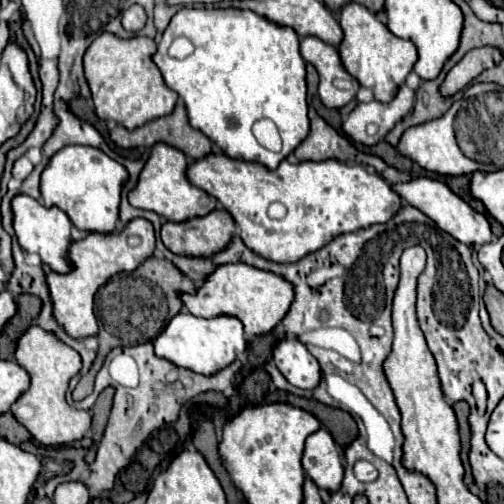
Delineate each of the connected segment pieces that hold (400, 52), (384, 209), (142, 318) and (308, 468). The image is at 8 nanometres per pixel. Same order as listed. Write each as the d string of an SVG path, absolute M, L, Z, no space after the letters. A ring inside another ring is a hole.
M356 3L344 5L344 9L340 9L338 21L344 31L344 37L338 45L338 55L344 69L352 77L356 77L362 87L372 89L376 101L380 103L392 101L398 87L404 83L406 75L412 71L418 59L414 43L390 33L388 27L382 21L378 21L372 11L364 9L364 5L356 5Z
M212 151L206 157L192 161L186 167L186 177L192 185L204 189L208 195L218 199L222 207L232 215L240 229L240 239L248 249L252 249L256 255L274 261L274 263L292 263L300 261L300 257L306 257L308 253L314 253L316 249L322 249L328 245L328 241L352 233L364 227L370 227L374 223L384 223L388 221L402 205L400 197L392 191L390 183L382 179L376 173L368 173L362 165L348 165L336 159L326 159L326 161L300 161L300 163L290 163L282 161L276 171L268 171L258 163L246 163L246 161L236 161L226 157L220 151ZM280 201L286 205L288 213L284 219L274 221L268 217L268 205Z
M148 257L134 271L118 273L110 277L96 297L96 311L98 311L98 323L100 323L98 355L90 371L80 379L80 383L72 391L72 399L80 401L92 393L94 377L102 367L102 361L110 349L120 347L120 343L138 345L144 341L152 341L152 337L160 333L160 329L154 329L154 327L164 327L182 309L182 301L178 299L178 293L182 291L194 293L194 289L196 287L190 283L190 279L186 279L170 261L162 257Z
M320 427L316 433L308 435L304 443L302 465L306 475L324 491L336 491L342 483L342 461L332 435Z

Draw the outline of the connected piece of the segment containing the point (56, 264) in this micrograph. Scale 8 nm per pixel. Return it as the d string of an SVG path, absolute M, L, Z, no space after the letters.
M18 193L12 199L12 227L16 233L16 239L20 247L28 253L38 253L42 257L42 263L46 263L56 273L68 273L72 267L66 261L68 259L68 247L70 247L70 227L72 221L68 215L58 207L44 207L40 201L32 199L30 195Z

